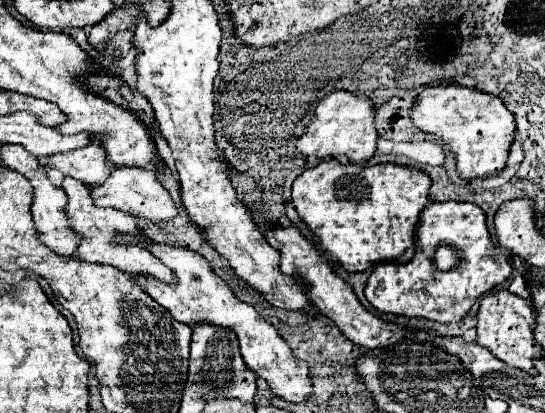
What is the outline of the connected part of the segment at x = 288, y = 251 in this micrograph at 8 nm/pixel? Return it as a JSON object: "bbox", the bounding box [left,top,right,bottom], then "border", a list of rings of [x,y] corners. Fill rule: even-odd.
{"bbox":[265,224,405,348],"border":[[[279,224],[275,228],[269,228],[265,232],[265,238],[267,238],[267,242],[273,248],[281,246],[279,248],[279,252],[281,252],[281,272],[285,276],[295,278],[295,282],[303,286],[309,302],[319,310],[319,314],[327,316],[333,324],[337,324],[337,328],[353,344],[359,344],[363,348],[385,348],[389,344],[395,344],[395,342],[399,342],[399,340],[405,338],[405,332],[403,332],[401,326],[387,324],[387,322],[375,318],[371,312],[367,312],[361,306],[361,302],[357,300],[357,296],[351,290],[351,286],[333,272],[333,268],[329,266],[329,262],[319,256],[319,252],[315,250],[313,242],[309,242],[299,232],[297,226],[281,226]]]}

